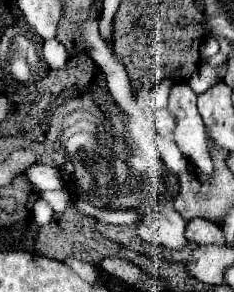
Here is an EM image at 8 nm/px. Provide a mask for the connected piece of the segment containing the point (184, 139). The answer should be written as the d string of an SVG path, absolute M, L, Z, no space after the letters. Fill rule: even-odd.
M179 83L177 87L171 89L167 109L175 119L175 141L181 153L189 161L193 161L203 173L211 173L213 165L205 143L207 133L195 101L197 95L185 83Z

